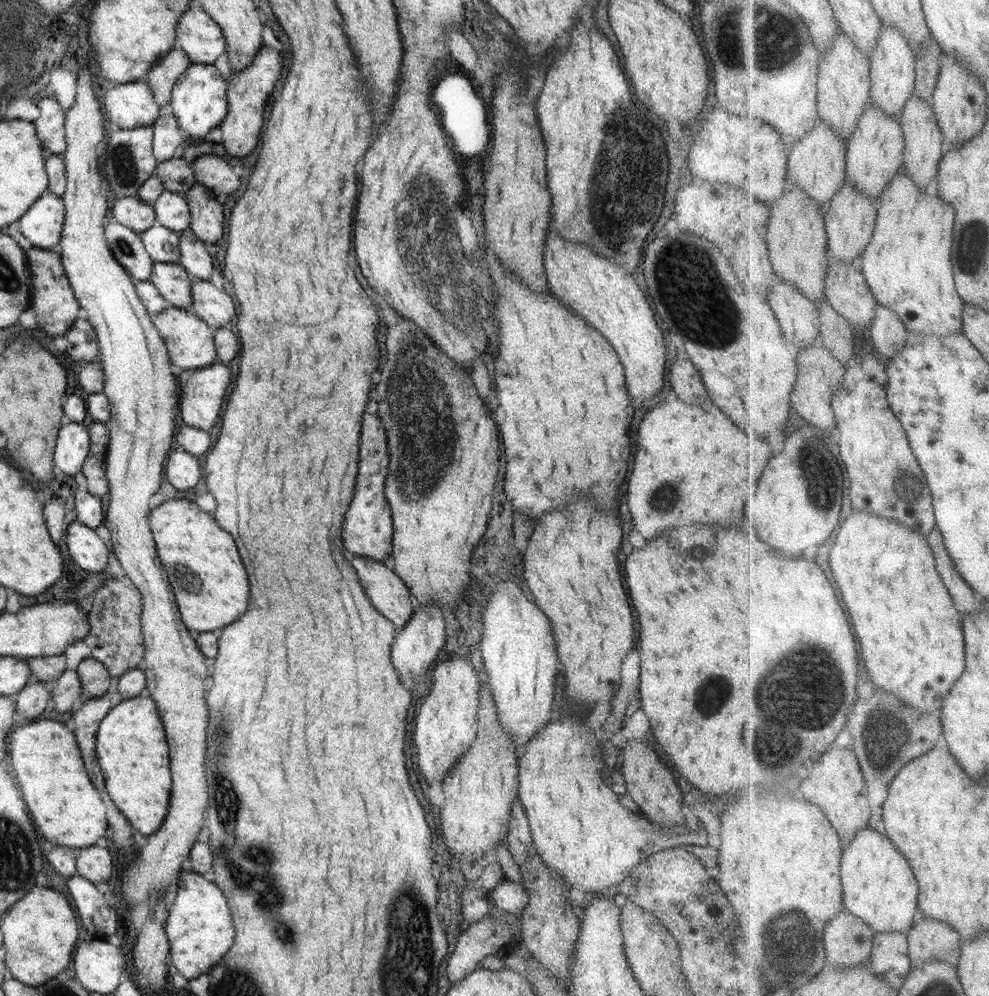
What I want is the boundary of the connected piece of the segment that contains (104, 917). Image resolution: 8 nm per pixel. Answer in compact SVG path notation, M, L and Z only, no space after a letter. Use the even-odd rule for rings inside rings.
M82 876L68 880L68 892L78 912L80 922L90 934L112 936L118 928L118 914L106 904L102 890Z

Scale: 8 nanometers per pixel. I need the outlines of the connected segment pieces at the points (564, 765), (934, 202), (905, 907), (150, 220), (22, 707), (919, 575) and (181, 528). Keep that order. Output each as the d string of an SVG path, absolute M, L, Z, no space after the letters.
M573 712L554 722L548 721L526 742L525 750L518 760L518 802L525 810L538 857L555 874L560 874L570 888L580 885L586 892L598 893L614 891L646 857L661 850L679 847L684 844L686 834L660 828L646 817L622 806L618 794L602 780L602 771L607 766L601 754L603 740L598 740L594 733L584 728L587 716L588 713Z
M906 168L879 204L877 232L860 261L878 302L898 311L915 334L948 337L963 332L966 306L957 288L953 259L958 209L938 193L926 194Z
M871 825L848 842L845 850L842 873L846 910L862 917L878 933L910 932L921 908L921 883L910 859L887 832L878 832Z
M138 196L119 197L112 206L112 214L117 222L139 233L157 223L153 206Z
M31 680L20 692L13 695L16 712L24 718L38 718L52 700L51 688L40 680Z
M858 510L843 522L832 552L832 570L844 592L848 610L852 612L874 684L878 689L898 695L922 713L934 713L945 706L954 685L965 676L968 665L964 617L937 564L929 538L920 531L896 519Z
M168 500L152 509L149 526L158 558L174 588L181 619L188 630L200 633L195 639L198 648L213 661L219 638L212 631L236 622L248 606L248 578L234 538L214 522L213 515L188 500Z

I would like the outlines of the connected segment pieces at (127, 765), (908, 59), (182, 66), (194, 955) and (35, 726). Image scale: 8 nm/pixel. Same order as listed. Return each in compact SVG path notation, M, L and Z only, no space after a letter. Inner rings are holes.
M142 667L119 676L118 692L124 699L100 721L100 730L96 734L96 760L104 772L106 790L118 810L128 818L135 830L148 836L154 834L164 822L172 782L162 720L155 702L150 697L140 697L144 688Z
M896 25L884 26L882 46L874 54L873 60L873 102L886 113L901 118L910 99L917 94L917 58L906 36Z
M176 46L146 73L147 86L160 108L171 103L171 94L176 81L191 64L193 63L186 52Z
M196 842L190 851L188 862L192 869L179 874L177 896L168 910L165 931L172 964L184 978L192 980L210 973L211 968L220 962L234 944L235 932L226 895L202 876L213 867L210 846L204 842Z
M40 720L40 722L31 722L18 727L13 732L9 732L7 737L10 740L8 746L10 746L12 768L16 772L22 798L28 804L30 818L38 826L40 834L58 846L66 846L74 850L94 846L97 840L106 837L106 830L108 830L106 806L88 778L80 750L74 740L74 732L62 722Z

